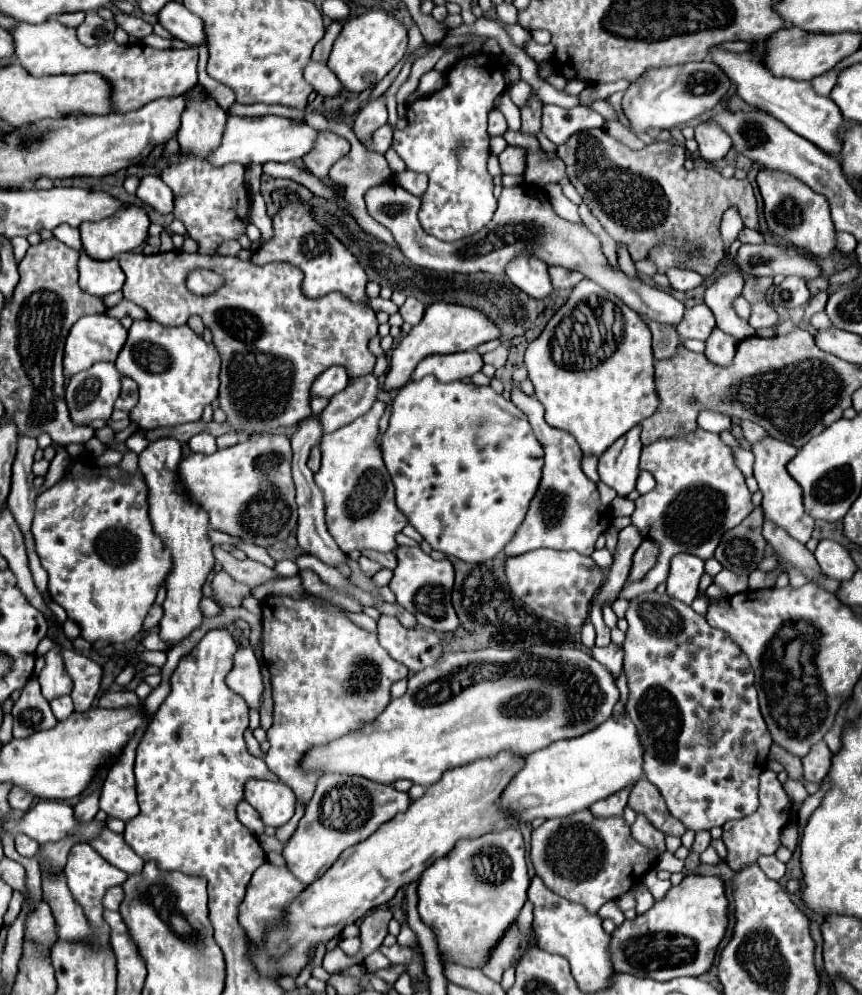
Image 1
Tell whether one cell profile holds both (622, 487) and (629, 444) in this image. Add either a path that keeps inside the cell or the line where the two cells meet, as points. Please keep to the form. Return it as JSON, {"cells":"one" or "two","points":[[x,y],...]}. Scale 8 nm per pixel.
{"cells":"one","points":[[627,466]]}

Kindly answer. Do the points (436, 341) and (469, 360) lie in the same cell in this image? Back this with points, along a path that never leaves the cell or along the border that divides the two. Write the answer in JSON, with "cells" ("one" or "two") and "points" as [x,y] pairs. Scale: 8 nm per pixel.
{"cells":"two","points":[[411,380],[414,369],[427,356],[476,350]]}

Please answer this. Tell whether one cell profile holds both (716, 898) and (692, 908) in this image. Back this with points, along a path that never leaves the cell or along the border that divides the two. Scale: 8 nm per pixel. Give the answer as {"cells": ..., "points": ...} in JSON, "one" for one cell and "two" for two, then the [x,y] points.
{"cells":"one","points":[[706,902]]}

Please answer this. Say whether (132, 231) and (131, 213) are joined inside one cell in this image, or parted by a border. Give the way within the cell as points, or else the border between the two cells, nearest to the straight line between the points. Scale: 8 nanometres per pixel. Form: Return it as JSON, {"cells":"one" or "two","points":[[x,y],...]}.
{"cells":"one","points":[[130,230]]}

